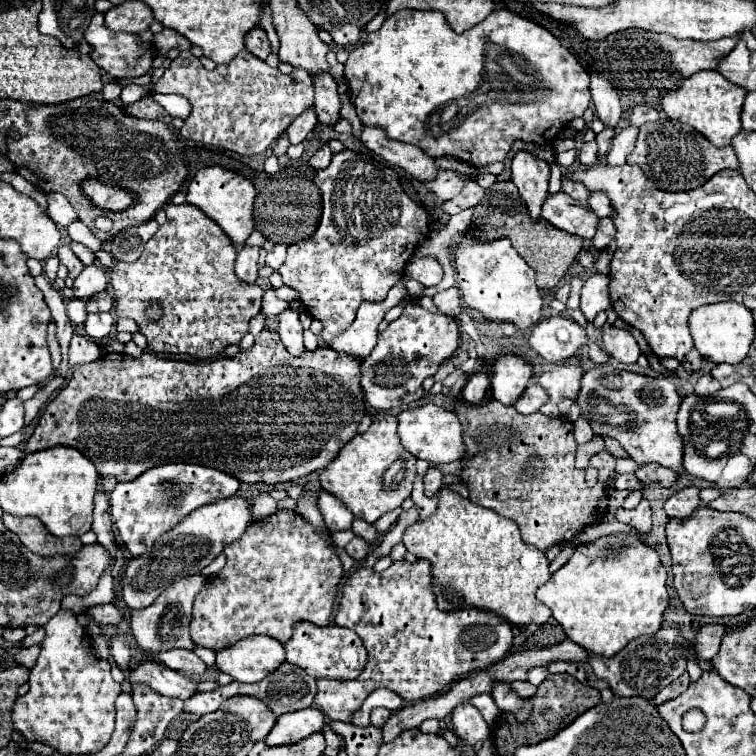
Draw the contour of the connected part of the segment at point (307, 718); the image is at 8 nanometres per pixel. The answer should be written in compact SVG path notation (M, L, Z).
M305 708L297 710L285 716L279 716L275 726L265 738L267 746L281 746L281 744L293 744L303 738L307 738L313 732L319 732L325 724L325 716L317 708Z

